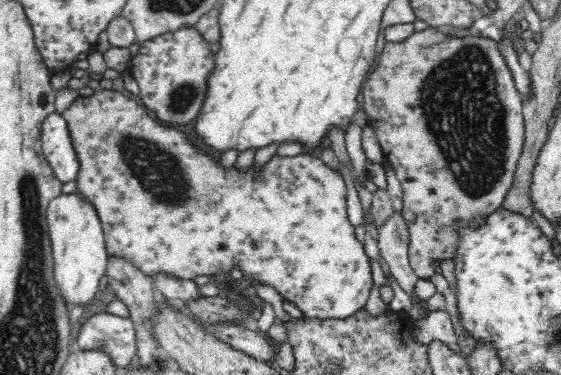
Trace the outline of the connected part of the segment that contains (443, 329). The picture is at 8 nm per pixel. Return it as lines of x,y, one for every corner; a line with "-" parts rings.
437,310
431,312
427,319
414,320
413,338
417,342
429,344
431,340
440,340
445,343
451,351
459,354
461,358
466,358
463,354
459,340
453,327
451,314
447,310

